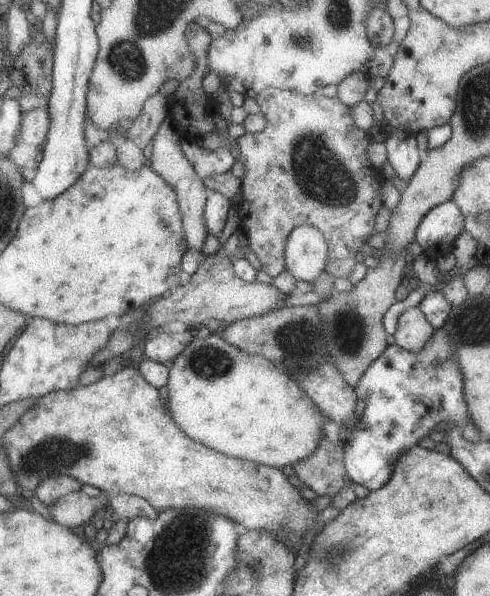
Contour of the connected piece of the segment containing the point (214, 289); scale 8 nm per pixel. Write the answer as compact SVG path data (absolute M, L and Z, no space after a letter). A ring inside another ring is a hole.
M230 207L227 212L226 221L222 232L217 236L218 249L215 254L204 256L198 263L196 271L189 276L190 279L183 286L176 286L168 294L153 299L152 304L148 306L144 318L138 322L142 330L149 334L154 333L156 329L168 322L182 322L187 329L196 331L205 325L209 320L218 320L230 324L234 321L250 318L251 316L260 316L273 310L286 307L286 294L280 294L278 288L272 284L266 284L254 281L250 284L240 280L234 270L232 270L232 258L224 252L224 242L238 229L239 218L237 211Z

